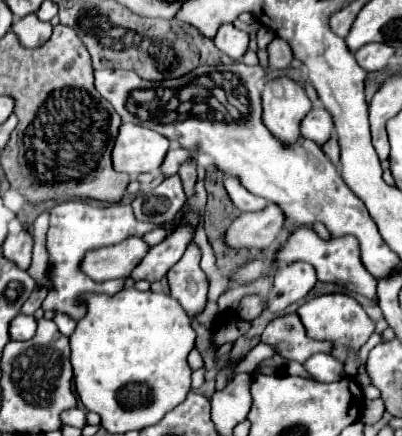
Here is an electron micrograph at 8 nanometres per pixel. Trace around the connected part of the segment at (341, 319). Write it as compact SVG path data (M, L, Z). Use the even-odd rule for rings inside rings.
M328 293L328 295L320 295L320 297L314 297L310 301L306 301L300 309L298 309L298 315L306 327L306 331L310 333L310 337L314 339L328 339L328 341L334 341L334 351L332 355L340 361L346 359L346 349L352 347L352 349L360 349L362 343L366 343L366 339L372 335L374 331L374 323L372 319L364 313L362 305L346 295L346 293Z

